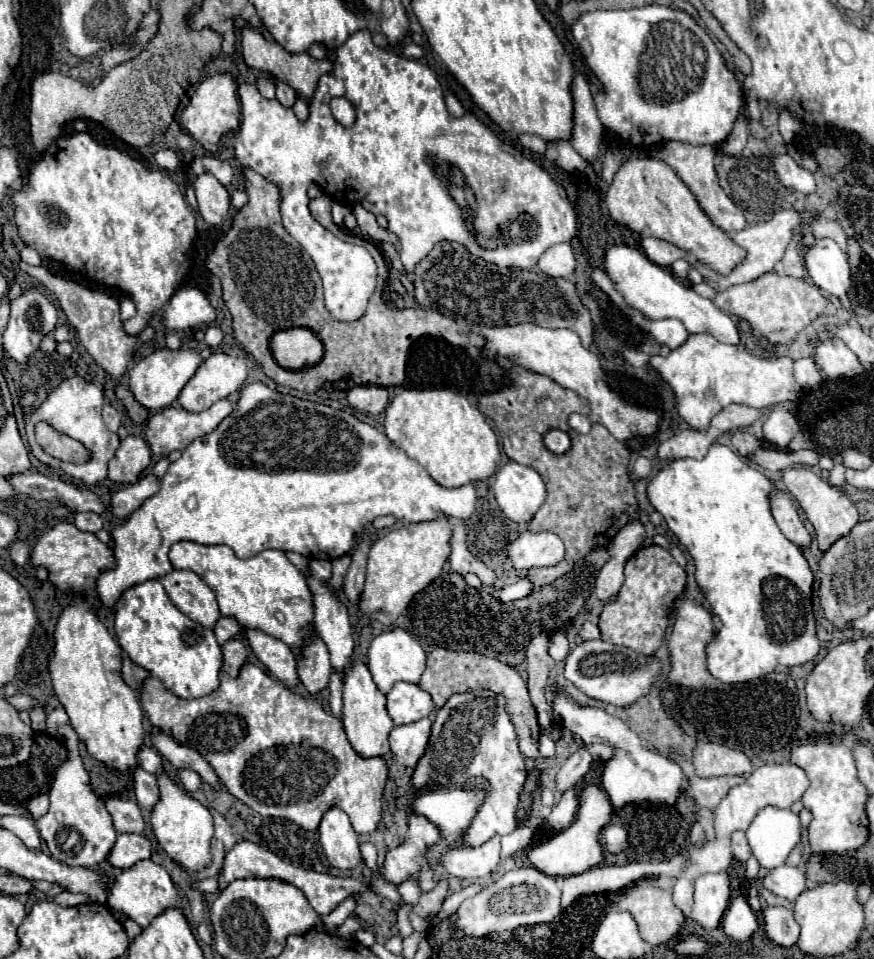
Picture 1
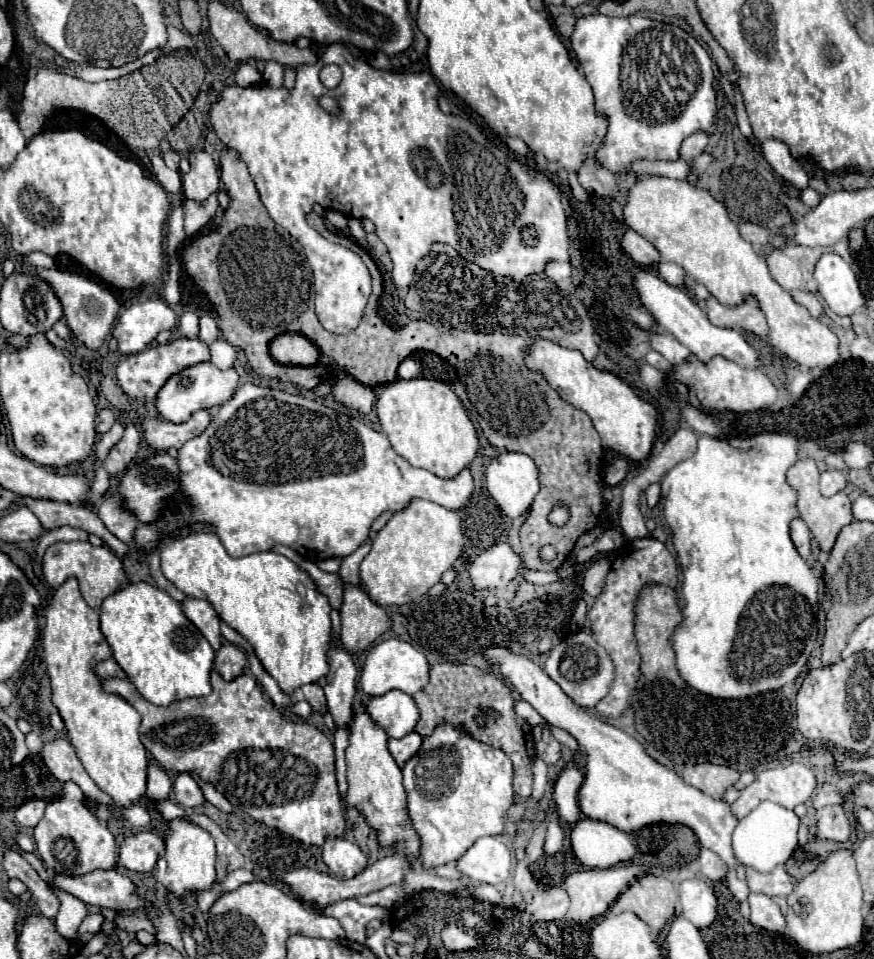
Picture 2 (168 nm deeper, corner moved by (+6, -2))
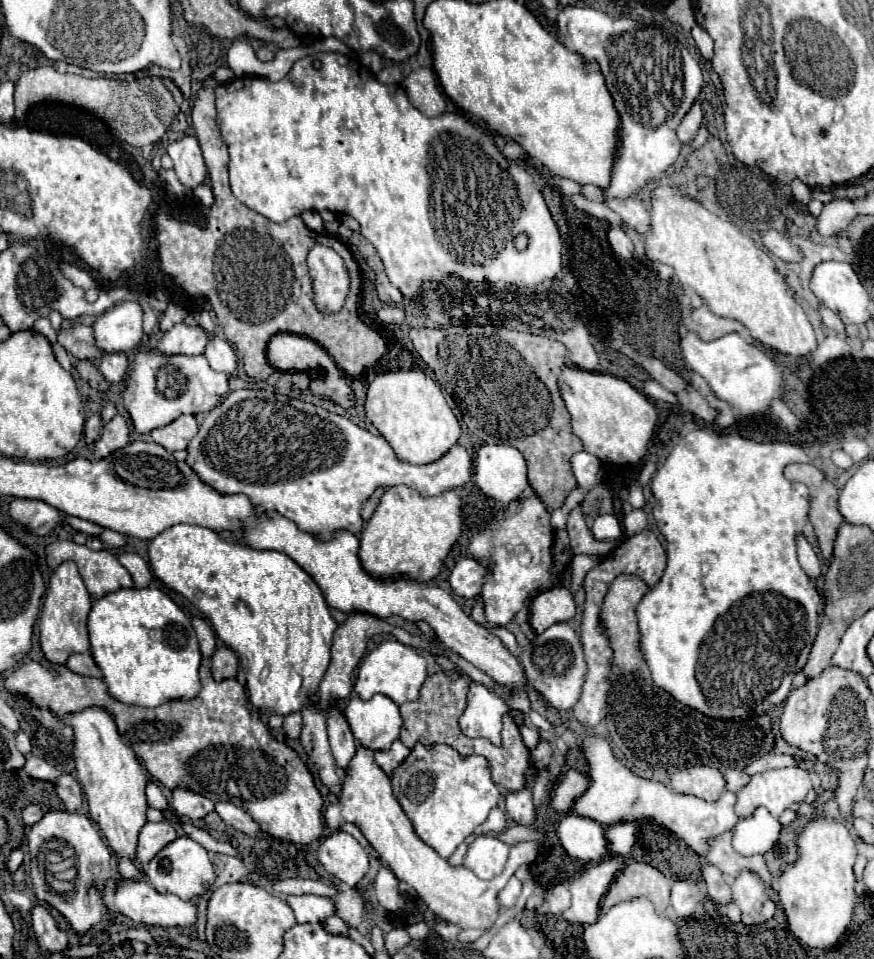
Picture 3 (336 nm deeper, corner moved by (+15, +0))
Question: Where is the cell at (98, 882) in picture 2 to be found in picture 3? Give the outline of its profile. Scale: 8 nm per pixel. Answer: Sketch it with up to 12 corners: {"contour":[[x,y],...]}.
{"contour":[[145,880],[105,886],[107,910],[149,926],[193,926],[197,902]]}

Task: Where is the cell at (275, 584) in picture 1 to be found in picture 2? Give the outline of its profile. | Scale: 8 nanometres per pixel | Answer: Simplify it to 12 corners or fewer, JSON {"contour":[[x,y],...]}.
{"contour":[[214,532],[162,546],[286,694],[326,676],[330,604],[276,552]]}

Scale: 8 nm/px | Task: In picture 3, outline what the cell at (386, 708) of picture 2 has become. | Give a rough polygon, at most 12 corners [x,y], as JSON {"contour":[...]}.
{"contour":[[375,694],[353,696],[343,716],[373,752],[399,738],[399,706]]}

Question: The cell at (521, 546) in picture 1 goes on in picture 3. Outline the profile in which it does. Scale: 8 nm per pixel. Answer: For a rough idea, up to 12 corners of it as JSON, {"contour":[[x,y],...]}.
{"contour":[[461,558],[449,574],[453,594],[475,598],[487,568]]}

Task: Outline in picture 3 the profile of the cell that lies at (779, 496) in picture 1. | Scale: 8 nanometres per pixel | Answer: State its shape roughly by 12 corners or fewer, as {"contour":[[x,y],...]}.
{"contour":[[803,536],[797,538],[797,554],[807,576],[821,576],[813,546]]}

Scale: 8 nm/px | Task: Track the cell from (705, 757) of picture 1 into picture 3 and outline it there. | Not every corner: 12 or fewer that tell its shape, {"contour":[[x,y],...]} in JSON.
{"contour":[[695,766],[677,772],[671,788],[715,802],[725,790],[719,770]]}

